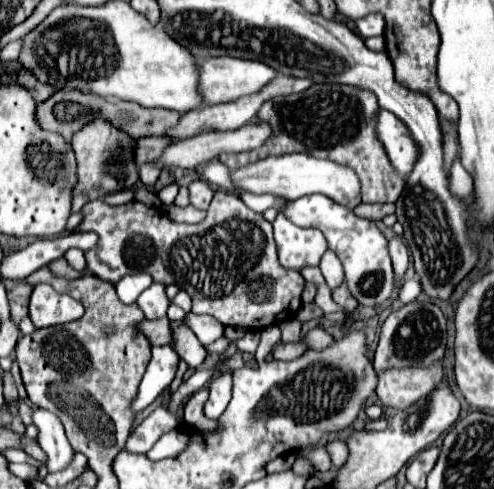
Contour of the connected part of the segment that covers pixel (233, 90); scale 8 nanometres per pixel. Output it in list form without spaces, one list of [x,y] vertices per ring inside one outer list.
[[[232,56],[220,58],[206,58],[198,62],[198,94],[202,96],[204,104],[220,104],[238,100],[242,96],[260,92],[270,80],[274,80],[276,72],[258,60],[236,60]]]

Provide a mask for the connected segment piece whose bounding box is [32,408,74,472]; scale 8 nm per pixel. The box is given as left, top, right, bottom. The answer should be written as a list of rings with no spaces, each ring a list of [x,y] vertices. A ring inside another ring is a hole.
[[[34,408],[32,412],[32,424],[38,428],[38,442],[48,454],[48,470],[58,472],[62,470],[68,462],[74,450],[70,448],[62,422],[54,412],[46,408]]]

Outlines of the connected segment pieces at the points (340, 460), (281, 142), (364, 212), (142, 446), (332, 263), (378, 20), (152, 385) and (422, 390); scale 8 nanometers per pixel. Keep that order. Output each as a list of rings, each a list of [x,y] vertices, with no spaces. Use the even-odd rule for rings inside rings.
[[[338,440],[328,442],[328,444],[326,444],[326,450],[328,450],[328,454],[330,454],[330,458],[332,458],[332,462],[334,462],[336,468],[340,468],[340,466],[346,462],[348,448],[346,448],[344,442],[338,442]]]
[[[314,84],[300,94],[278,96],[264,102],[256,118],[270,124],[270,138],[256,150],[222,154],[220,162],[234,170],[272,154],[302,152],[352,168],[360,178],[360,190],[368,190],[368,202],[396,202],[404,190],[406,180],[394,170],[382,142],[374,132],[378,110],[378,100],[370,90],[354,88],[348,84]]]
[[[360,204],[354,214],[358,216],[364,216],[368,220],[382,220],[386,214],[394,214],[394,204]]]
[[[160,406],[142,424],[138,424],[134,428],[134,432],[130,434],[130,438],[126,442],[126,452],[146,454],[164,432],[170,432],[176,428],[178,428],[176,416],[172,416],[166,408]]]
[[[328,250],[324,256],[322,256],[322,260],[320,260],[320,270],[322,270],[322,274],[324,274],[324,278],[326,278],[326,282],[328,282],[328,286],[334,290],[342,280],[344,280],[344,270],[342,270],[342,262],[338,260],[338,256],[332,252],[332,250]]]
[[[368,14],[360,20],[356,20],[356,28],[362,38],[382,36],[384,34],[384,16],[382,14]]]
[[[154,346],[152,348],[152,360],[146,368],[142,382],[140,382],[140,392],[132,404],[134,412],[144,410],[148,404],[152,404],[156,400],[156,396],[160,392],[164,392],[170,386],[170,382],[176,376],[178,362],[180,362],[180,358],[170,346]]]
[[[440,360],[428,368],[386,368],[378,374],[376,396],[386,408],[410,408],[420,398],[430,396],[443,376]]]

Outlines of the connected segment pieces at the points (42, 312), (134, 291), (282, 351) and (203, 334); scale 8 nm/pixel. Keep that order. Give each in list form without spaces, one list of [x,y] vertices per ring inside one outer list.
[[[38,284],[30,296],[30,320],[36,328],[66,324],[78,320],[84,306],[72,296],[58,294],[48,284]]]
[[[138,272],[138,274],[130,274],[130,276],[124,276],[118,284],[116,284],[116,292],[118,292],[118,298],[124,302],[124,304],[130,304],[130,302],[136,302],[136,298],[152,284],[152,276],[146,274],[146,272]]]
[[[278,344],[272,350],[272,358],[274,360],[294,360],[298,356],[302,356],[304,346],[302,344]]]
[[[188,312],[184,322],[196,334],[196,338],[202,342],[202,346],[218,340],[222,336],[222,330],[224,330],[224,326],[218,324],[218,320],[214,320],[214,316],[206,316],[206,314]]]

